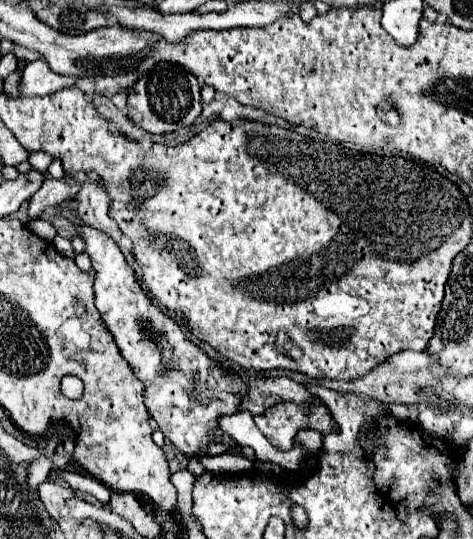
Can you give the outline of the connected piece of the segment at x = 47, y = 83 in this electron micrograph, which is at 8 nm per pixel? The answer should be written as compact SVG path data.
M43 59L31 61L23 69L23 77L19 81L19 97L45 97L53 91L61 91L67 87L73 87L77 79L63 77L53 73Z

